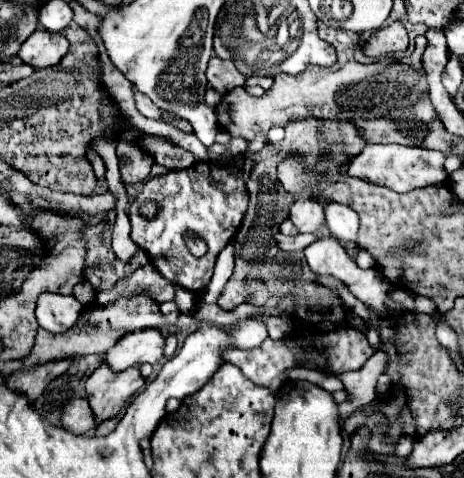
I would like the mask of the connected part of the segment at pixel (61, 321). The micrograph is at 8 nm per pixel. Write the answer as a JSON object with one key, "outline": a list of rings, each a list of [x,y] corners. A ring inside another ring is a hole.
{"outline":[[[40,294],[36,306],[38,324],[48,332],[70,330],[82,312],[82,304],[74,296]]]}

